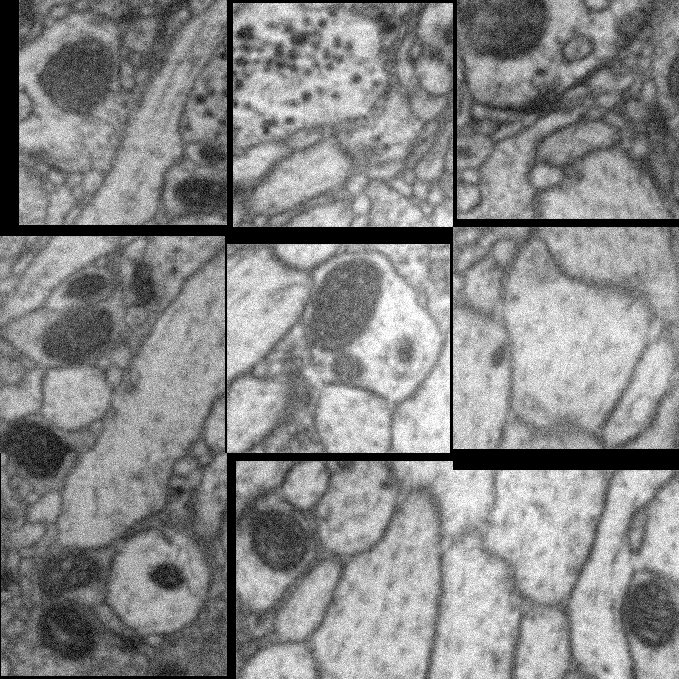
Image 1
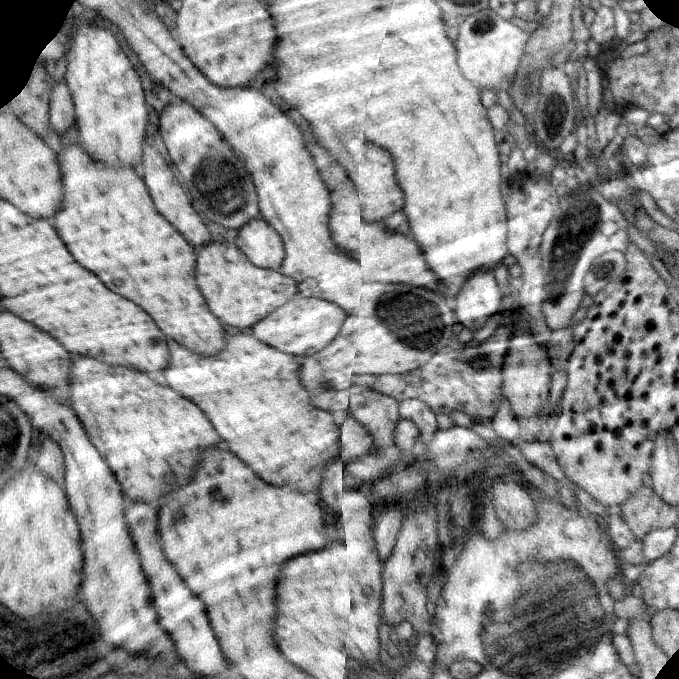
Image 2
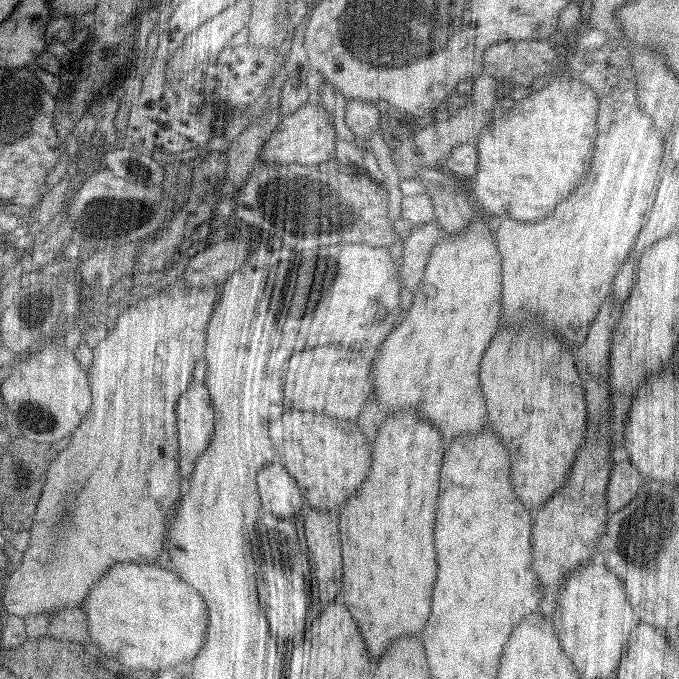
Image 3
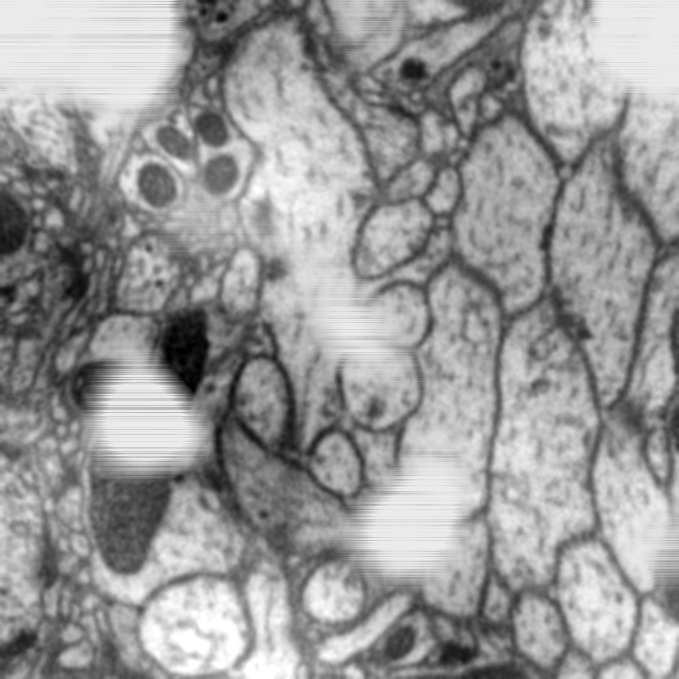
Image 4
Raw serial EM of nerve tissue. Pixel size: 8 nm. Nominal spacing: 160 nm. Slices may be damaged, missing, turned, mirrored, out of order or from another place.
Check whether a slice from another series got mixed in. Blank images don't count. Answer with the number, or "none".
none

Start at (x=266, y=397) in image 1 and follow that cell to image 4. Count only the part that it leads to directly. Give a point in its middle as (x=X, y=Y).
(x=260, y=398)

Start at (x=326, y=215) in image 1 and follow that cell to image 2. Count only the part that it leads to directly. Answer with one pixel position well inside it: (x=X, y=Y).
(x=479, y=298)

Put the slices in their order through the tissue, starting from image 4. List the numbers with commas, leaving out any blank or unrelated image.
4, 3, 2, 1

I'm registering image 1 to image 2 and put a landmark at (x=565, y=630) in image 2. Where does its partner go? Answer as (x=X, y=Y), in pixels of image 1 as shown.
(x=497, y=0)

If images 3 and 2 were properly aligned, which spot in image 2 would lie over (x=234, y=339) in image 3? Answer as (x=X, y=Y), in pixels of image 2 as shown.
(x=400, y=254)

